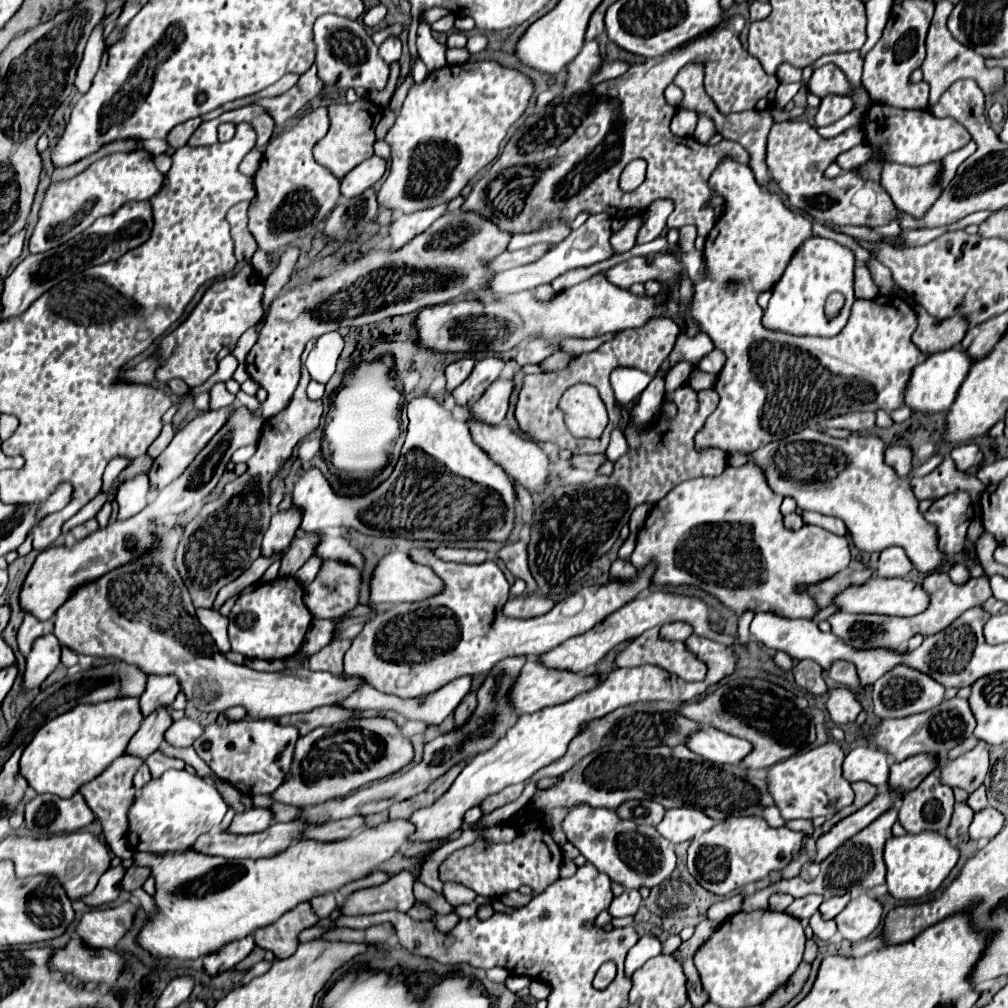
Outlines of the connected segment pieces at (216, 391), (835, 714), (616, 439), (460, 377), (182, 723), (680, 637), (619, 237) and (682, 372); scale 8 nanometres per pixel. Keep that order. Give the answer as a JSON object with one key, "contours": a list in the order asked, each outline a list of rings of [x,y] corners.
{"contours":[[[[218,382],[218,384],[212,386],[212,390],[210,390],[210,410],[226,408],[226,406],[232,406],[234,402],[236,402],[236,396],[226,390],[224,382]]],[[[830,688],[824,694],[824,698],[826,698],[826,710],[830,712],[834,724],[838,726],[854,722],[856,716],[860,714],[860,702],[856,702],[856,698],[848,688]]],[[[619,427],[612,431],[606,456],[611,462],[616,462],[621,456],[628,453],[629,447],[625,436]]],[[[462,358],[462,360],[448,364],[446,366],[446,378],[448,378],[446,392],[452,392],[454,388],[458,388],[470,376],[472,368],[474,368],[474,360],[470,360],[470,358]]],[[[182,718],[182,720],[176,720],[168,732],[164,734],[166,742],[174,744],[174,746],[192,746],[196,738],[200,738],[204,732],[202,724],[190,720],[190,718]]],[[[672,622],[672,624],[662,626],[660,630],[660,636],[670,642],[684,642],[690,634],[692,634],[692,626],[686,622]]],[[[640,216],[630,218],[622,230],[618,230],[618,232],[612,234],[612,238],[610,238],[612,250],[614,252],[626,252],[626,250],[630,250],[636,244],[636,234],[638,234],[640,226],[642,226]]],[[[682,360],[682,362],[674,364],[674,368],[666,374],[666,394],[672,394],[680,384],[684,384],[688,380],[690,372],[692,372],[690,362]]]]}

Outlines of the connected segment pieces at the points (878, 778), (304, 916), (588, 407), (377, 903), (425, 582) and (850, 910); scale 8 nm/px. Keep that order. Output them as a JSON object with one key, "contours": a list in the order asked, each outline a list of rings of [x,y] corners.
{"contours":[[[[858,746],[846,754],[842,774],[848,782],[866,780],[874,786],[884,786],[888,780],[888,756],[876,746]]],[[[300,904],[292,910],[288,910],[288,914],[280,916],[272,926],[264,926],[264,930],[256,930],[254,938],[256,944],[262,946],[264,950],[272,950],[278,958],[286,958],[290,954],[294,954],[296,946],[298,946],[298,934],[304,928],[310,928],[318,922],[318,918],[314,916],[310,904]]],[[[574,384],[570,386],[564,396],[560,398],[560,410],[564,412],[564,422],[570,434],[574,434],[576,438],[600,438],[604,428],[608,426],[608,412],[606,406],[598,394],[598,390],[594,386],[588,384]]],[[[403,870],[380,886],[360,888],[344,900],[342,914],[354,916],[354,914],[384,912],[384,910],[408,912],[414,906],[414,894],[412,894],[414,878],[416,876],[412,872]]],[[[392,552],[384,556],[372,576],[372,604],[402,604],[402,602],[420,602],[430,596],[436,596],[444,590],[442,578],[430,568],[414,562],[408,552]]],[[[866,892],[852,898],[840,916],[834,918],[844,938],[856,942],[868,938],[882,920],[882,904]]]]}

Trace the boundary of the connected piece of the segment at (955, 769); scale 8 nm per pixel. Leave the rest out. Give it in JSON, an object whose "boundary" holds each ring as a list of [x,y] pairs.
{"boundary":[[[978,742],[974,750],[958,756],[948,766],[940,770],[940,778],[948,786],[960,786],[968,794],[972,794],[980,784],[984,784],[990,772],[990,758],[986,742]]]}

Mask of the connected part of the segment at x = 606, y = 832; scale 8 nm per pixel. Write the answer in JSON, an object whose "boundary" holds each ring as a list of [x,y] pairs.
{"boundary":[[[588,804],[570,806],[562,820],[562,830],[590,864],[594,864],[600,872],[606,872],[610,880],[624,884],[626,890],[658,886],[676,866],[674,846],[660,836],[654,826],[622,820],[614,810],[608,808],[592,808]]]}

